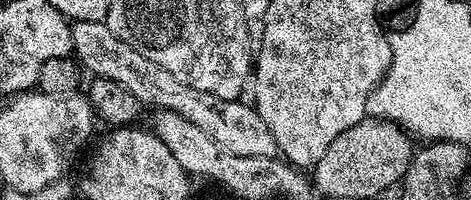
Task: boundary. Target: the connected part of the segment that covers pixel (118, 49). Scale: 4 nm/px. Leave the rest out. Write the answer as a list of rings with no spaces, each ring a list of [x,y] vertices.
[[[107,21],[72,22],[71,27],[72,54],[87,73],[89,70],[89,75],[122,84],[122,88],[126,88],[126,92],[134,92],[145,107],[178,112],[178,116],[190,120],[190,124],[198,124],[198,128],[202,128],[202,132],[206,132],[206,136],[214,139],[226,152],[234,152],[234,156],[277,157],[276,142],[255,105],[248,103],[247,106],[244,100],[217,100],[210,96],[210,92],[198,92],[198,88],[182,84],[174,72],[166,72],[166,68],[154,64],[154,60],[146,60],[146,56],[130,48],[130,44],[118,40],[118,36],[110,32]]]

